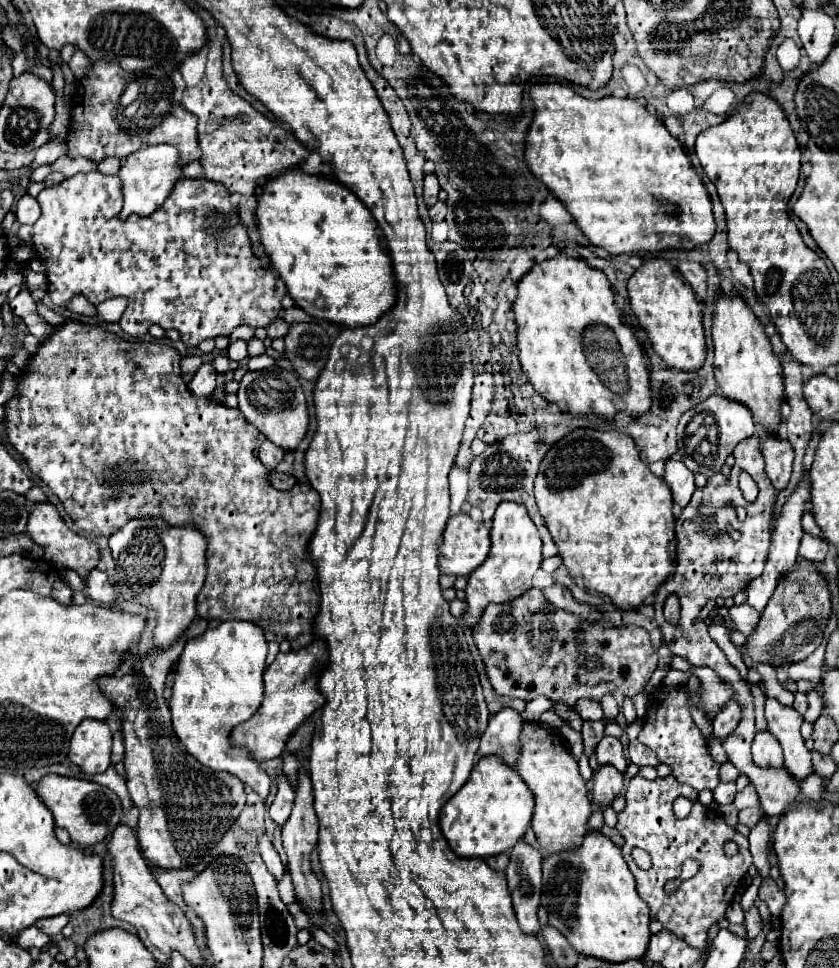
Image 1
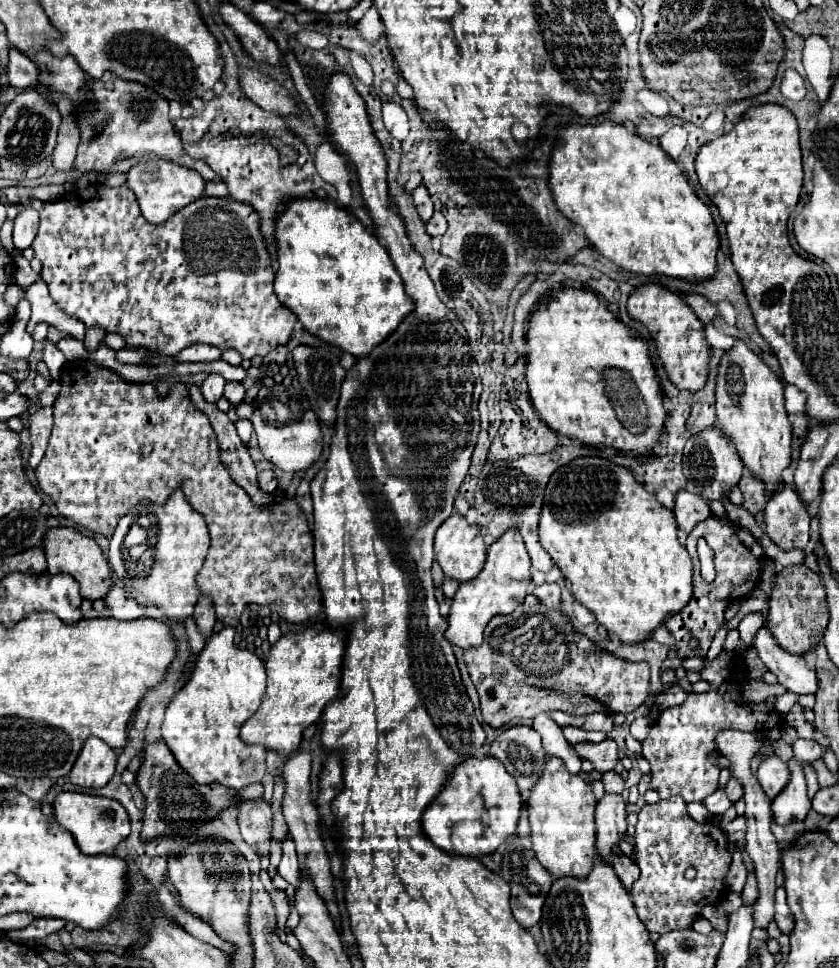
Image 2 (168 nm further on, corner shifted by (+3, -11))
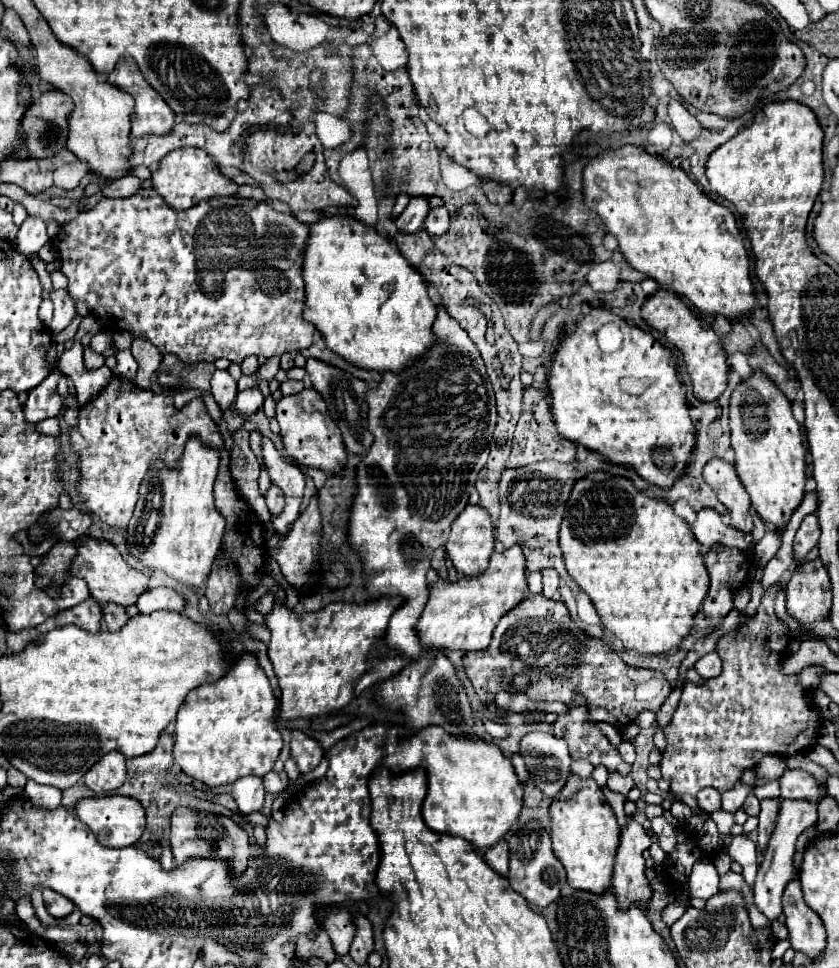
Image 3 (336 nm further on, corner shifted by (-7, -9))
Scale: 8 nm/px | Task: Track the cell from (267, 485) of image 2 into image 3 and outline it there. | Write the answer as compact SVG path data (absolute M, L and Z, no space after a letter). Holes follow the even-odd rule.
M270 484L268 492L266 492L266 504L272 514L280 514L280 510L284 508L284 494L276 484Z

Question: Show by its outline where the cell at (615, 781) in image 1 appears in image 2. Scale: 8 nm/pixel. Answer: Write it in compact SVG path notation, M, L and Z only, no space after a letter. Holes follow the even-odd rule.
M604 794L596 806L596 848L604 862L610 862L612 848L626 836L626 804L622 796Z

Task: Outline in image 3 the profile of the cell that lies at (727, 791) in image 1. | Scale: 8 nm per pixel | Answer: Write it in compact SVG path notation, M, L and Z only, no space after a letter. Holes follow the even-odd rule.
M702 788L702 792L698 792L696 800L698 800L698 806L702 810L706 810L708 814L712 814L712 812L716 812L716 810L722 808L720 792L716 792L714 788Z

